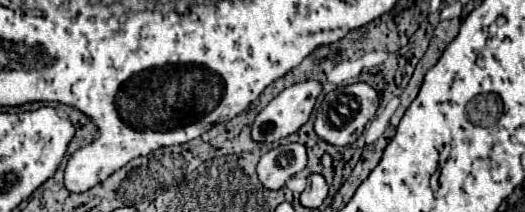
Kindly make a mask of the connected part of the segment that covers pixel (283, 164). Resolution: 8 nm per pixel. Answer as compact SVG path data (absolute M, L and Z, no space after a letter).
M287 143L265 153L257 165L259 181L265 189L281 189L295 173L303 171L307 165L305 147L299 143Z

